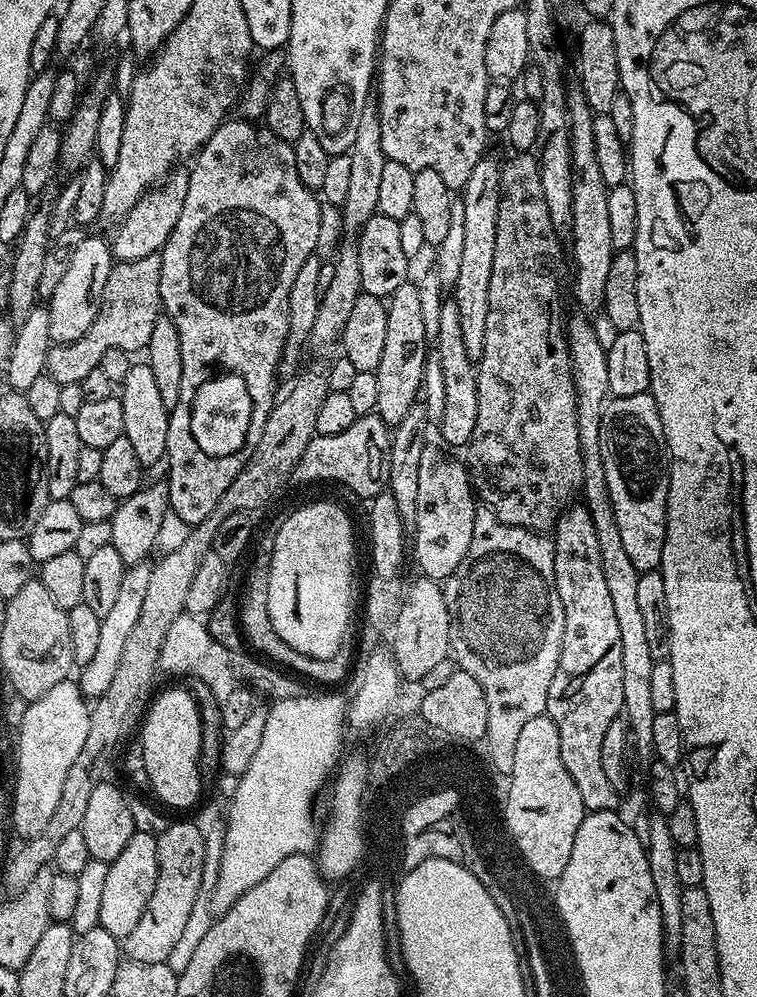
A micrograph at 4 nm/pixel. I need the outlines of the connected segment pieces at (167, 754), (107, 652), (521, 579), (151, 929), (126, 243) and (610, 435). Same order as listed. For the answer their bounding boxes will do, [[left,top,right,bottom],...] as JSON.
[[138,688,204,809],[78,560,152,698],[443,506,564,726],[122,820,206,962],[110,166,188,262],[600,391,670,573]]

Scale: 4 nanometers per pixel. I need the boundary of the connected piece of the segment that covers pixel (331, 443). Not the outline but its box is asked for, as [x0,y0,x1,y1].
[294,415,392,498]

